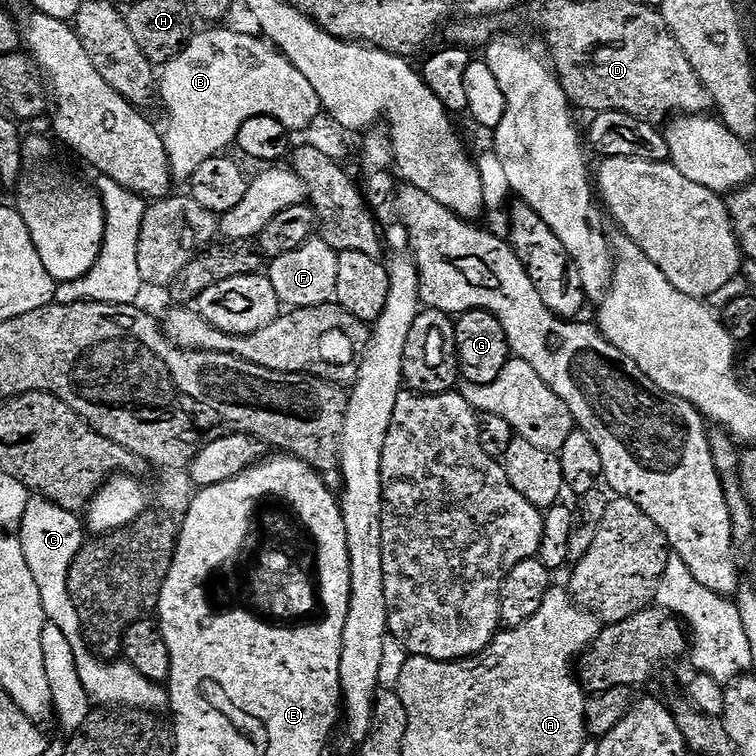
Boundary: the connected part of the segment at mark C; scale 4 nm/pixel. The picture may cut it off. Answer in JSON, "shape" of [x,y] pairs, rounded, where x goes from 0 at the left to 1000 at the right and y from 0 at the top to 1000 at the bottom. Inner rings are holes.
{"shape":[[[45,656],[38,660],[34,680],[29,680],[24,708],[29,717],[29,733],[34,733],[34,749],[40,749],[40,759],[45,763],[50,787],[56,791],[58,819],[62,824],[77,828],[82,839],[87,839],[93,860],[98,860],[103,897],[108,897],[108,907],[114,907],[114,918],[122,925],[123,933],[142,934],[148,939],[216,943],[216,937],[218,940],[225,931],[217,905],[206,905],[198,897],[190,897],[163,872],[147,873],[128,868],[111,845],[111,829],[103,817],[98,791],[93,791],[90,784],[90,761],[103,728],[114,718],[112,689],[102,679],[82,675],[82,669]]]}

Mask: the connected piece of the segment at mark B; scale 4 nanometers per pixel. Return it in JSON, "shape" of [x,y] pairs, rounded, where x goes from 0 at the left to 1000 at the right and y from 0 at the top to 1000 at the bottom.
{"shape":[[[296,34],[276,36],[280,37],[276,42],[261,41],[247,61],[224,85],[216,86],[209,101],[209,132],[217,136],[224,153],[224,159],[214,164],[214,179],[217,200],[222,202],[222,226],[229,239],[253,239],[257,225],[262,225],[272,209],[292,205],[302,194],[306,197],[325,156],[368,156],[382,176],[393,177],[405,173],[426,153],[415,114],[410,114],[410,107],[368,65],[343,46],[327,48],[323,42],[306,42],[291,36]]]}

